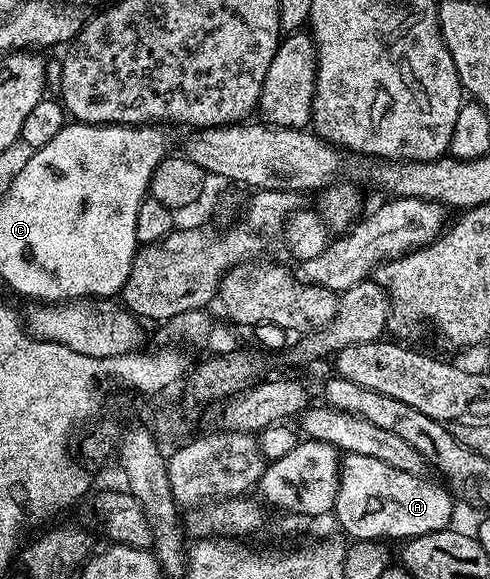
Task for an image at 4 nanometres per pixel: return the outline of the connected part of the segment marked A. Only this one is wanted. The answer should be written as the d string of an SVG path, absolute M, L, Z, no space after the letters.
M349 453L340 463L334 518L356 541L421 537L453 524L453 494L443 484L440 485L435 485L428 477L398 471L390 467L390 463L382 463L382 459Z

